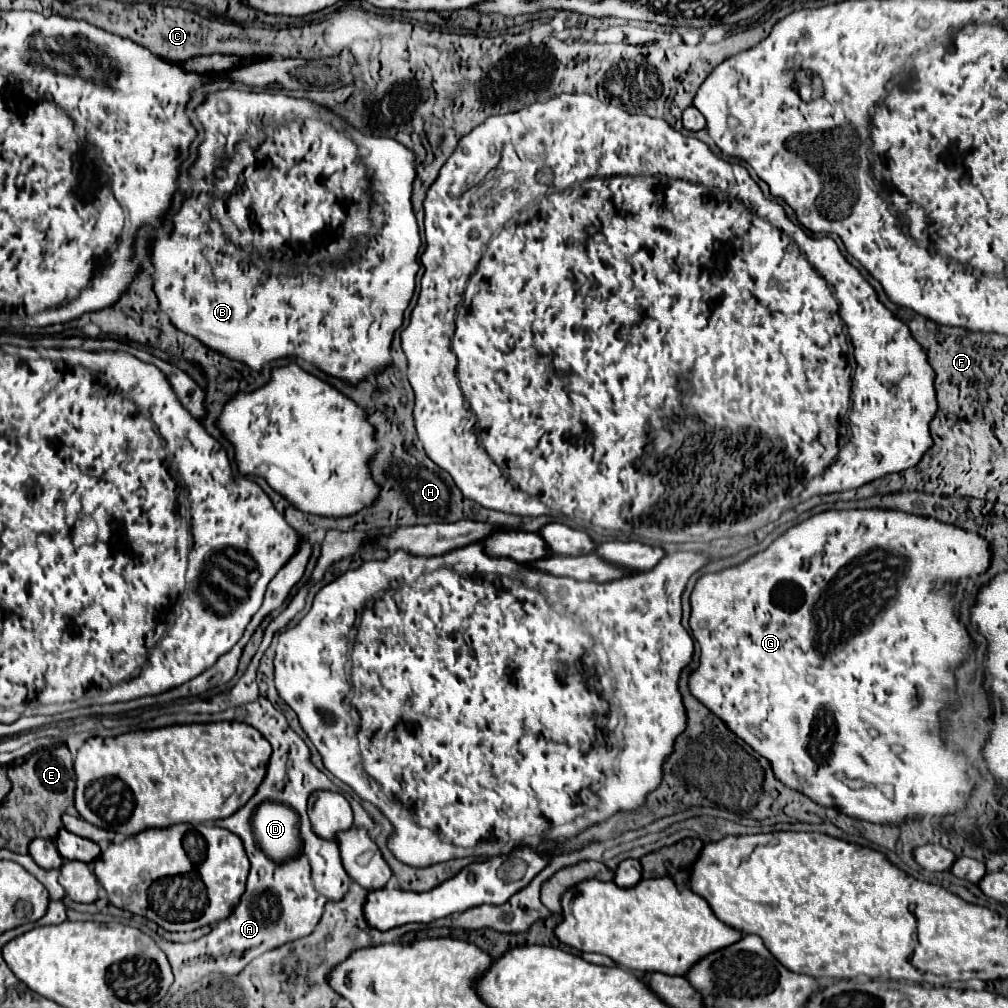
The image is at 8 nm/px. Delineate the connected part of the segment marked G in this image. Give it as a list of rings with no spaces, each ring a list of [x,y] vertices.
[[[829,510],[829,512],[821,512],[821,514],[815,514],[811,516],[809,520],[789,528],[783,536],[779,536],[765,552],[761,554],[755,554],[751,558],[747,558],[743,564],[735,566],[735,568],[727,568],[719,574],[705,574],[703,578],[697,580],[695,584],[695,590],[691,594],[691,620],[689,620],[689,626],[691,626],[691,632],[693,632],[693,638],[701,644],[701,666],[689,676],[689,688],[691,688],[691,694],[703,702],[713,714],[717,714],[739,738],[743,738],[755,752],[759,752],[761,756],[765,756],[767,760],[771,760],[771,766],[773,766],[773,772],[775,776],[791,786],[793,790],[799,790],[803,794],[807,794],[811,800],[815,800],[817,804],[821,806],[835,806],[839,808],[841,812],[853,816],[853,818],[865,818],[869,822],[877,822],[877,824],[903,824],[907,818],[917,818],[917,816],[945,816],[945,814],[955,814],[963,808],[963,802],[967,798],[967,792],[971,790],[971,782],[969,782],[969,776],[965,774],[969,764],[965,760],[963,754],[953,754],[945,748],[945,744],[941,742],[941,738],[935,734],[935,730],[939,728],[939,710],[943,708],[953,708],[953,704],[957,702],[957,694],[953,692],[955,690],[955,678],[951,674],[949,678],[949,672],[951,668],[959,666],[961,662],[969,660],[971,652],[973,652],[973,642],[969,640],[967,632],[963,630],[963,626],[959,624],[957,620],[957,614],[955,614],[955,606],[957,606],[957,596],[955,596],[955,588],[949,586],[951,582],[955,580],[963,580],[963,578],[969,578],[969,576],[977,576],[981,572],[985,572],[991,564],[991,548],[989,548],[989,542],[985,538],[981,538],[979,534],[973,534],[973,532],[965,532],[957,526],[951,526],[951,524],[943,524],[939,520],[933,520],[933,518],[923,518],[923,516],[913,516],[913,514],[903,514],[903,512],[897,512],[897,510]]]

